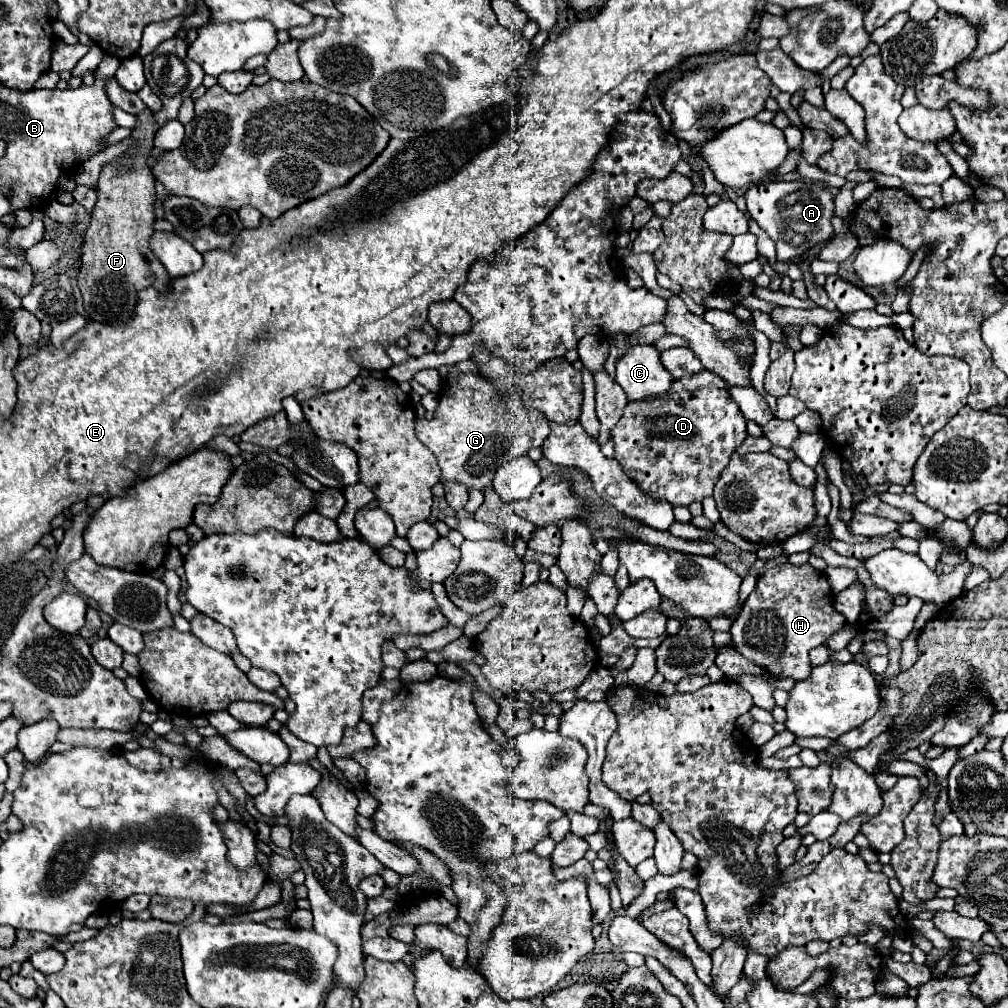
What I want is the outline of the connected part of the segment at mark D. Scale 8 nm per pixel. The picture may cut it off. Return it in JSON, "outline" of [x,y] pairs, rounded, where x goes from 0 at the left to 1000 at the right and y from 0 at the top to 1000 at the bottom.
{"outline":[[[694,368],[683,376],[669,378],[659,394],[623,400],[619,414],[607,428],[607,438],[611,457],[643,493],[663,497],[669,503],[683,503],[688,497],[706,493],[716,465],[722,461],[724,451],[736,441],[740,432],[740,418],[734,412],[732,402],[722,392],[722,380],[704,368]]]}

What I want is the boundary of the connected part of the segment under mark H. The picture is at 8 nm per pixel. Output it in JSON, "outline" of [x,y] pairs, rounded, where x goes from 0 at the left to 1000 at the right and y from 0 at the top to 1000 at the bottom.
{"outline":[[[784,559],[760,564],[746,590],[736,600],[724,630],[730,646],[750,660],[758,660],[766,672],[784,672],[796,676],[806,666],[802,646],[817,640],[819,634],[837,620],[837,612],[827,606],[823,580],[815,568],[802,559],[788,563]]]}

